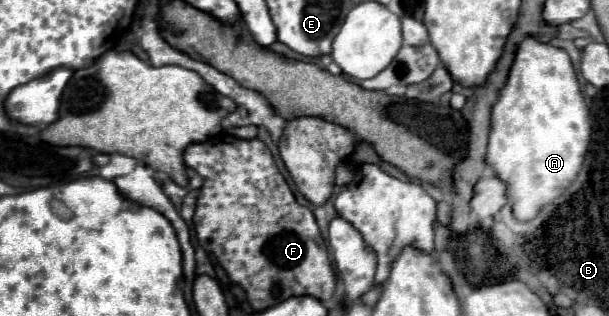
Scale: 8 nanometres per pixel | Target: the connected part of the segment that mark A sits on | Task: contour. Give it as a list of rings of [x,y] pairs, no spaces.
[[[525,38],[515,54],[507,82],[493,106],[487,162],[495,168],[495,174],[507,184],[507,194],[513,202],[513,212],[519,220],[531,220],[537,216],[541,206],[553,202],[579,174],[585,152],[591,140],[591,124],[581,88],[565,50],[535,38]]]

